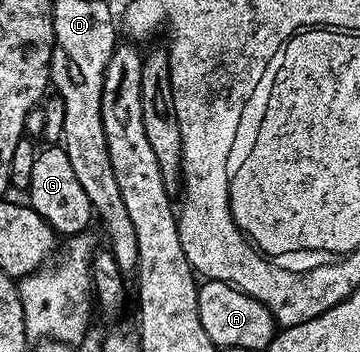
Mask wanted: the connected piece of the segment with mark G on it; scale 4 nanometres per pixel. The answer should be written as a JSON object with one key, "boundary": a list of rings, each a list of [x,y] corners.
{"boundary":[[[48,145],[48,148],[41,150],[37,154],[31,170],[30,185],[26,192],[27,202],[42,217],[42,221],[46,221],[57,236],[72,235],[68,237],[80,237],[88,226],[93,226],[94,216],[92,214],[92,206],[90,205],[90,197],[86,197],[85,191],[82,190],[82,184],[79,183],[78,177],[74,173],[74,169],[70,166],[70,157],[66,157],[63,146]]]}

